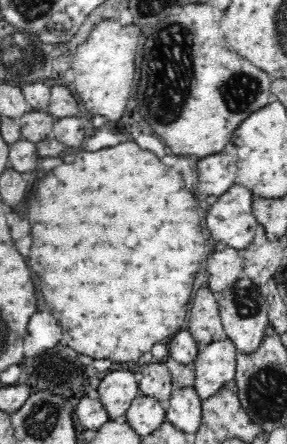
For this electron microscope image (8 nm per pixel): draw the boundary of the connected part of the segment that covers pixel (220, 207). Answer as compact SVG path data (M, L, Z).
M234 184L218 197L218 202L208 210L208 228L212 238L227 247L242 250L252 244L260 226L252 213L253 192L245 186Z

